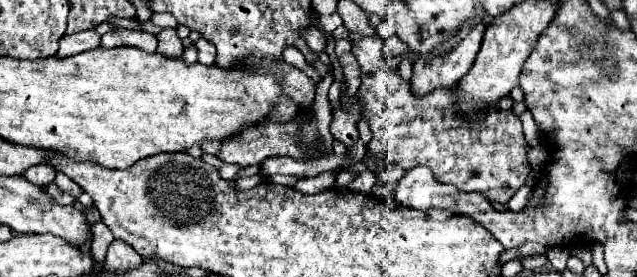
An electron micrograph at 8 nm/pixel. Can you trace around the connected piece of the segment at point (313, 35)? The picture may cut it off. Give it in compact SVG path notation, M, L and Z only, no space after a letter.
M306 29L302 31L301 35L306 43L308 43L310 51L316 53L316 55L320 55L320 53L326 49L326 45L328 45L326 35L324 35L320 29Z

